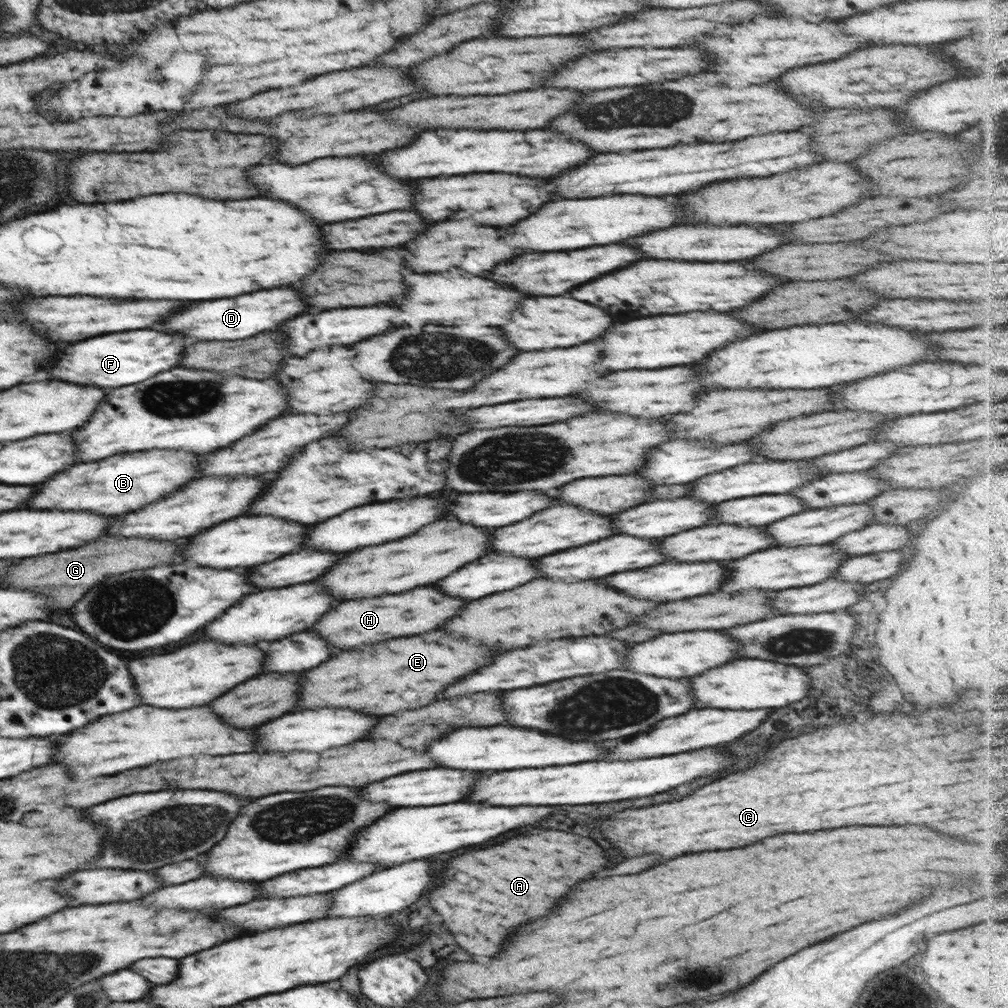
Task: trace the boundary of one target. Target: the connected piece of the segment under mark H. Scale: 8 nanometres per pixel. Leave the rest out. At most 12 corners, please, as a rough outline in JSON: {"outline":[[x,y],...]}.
{"outline":[[434,588],[342,602],[310,630],[336,648],[442,626],[466,600]]}

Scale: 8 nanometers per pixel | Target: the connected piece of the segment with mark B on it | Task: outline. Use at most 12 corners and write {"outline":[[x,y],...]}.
{"outline":[[122,454],[36,484],[26,508],[126,514],[198,478],[205,454]]}

